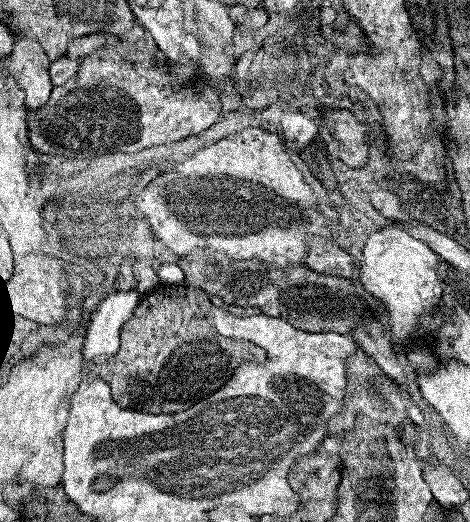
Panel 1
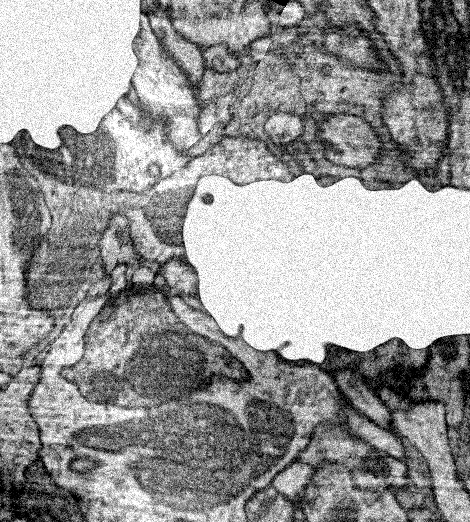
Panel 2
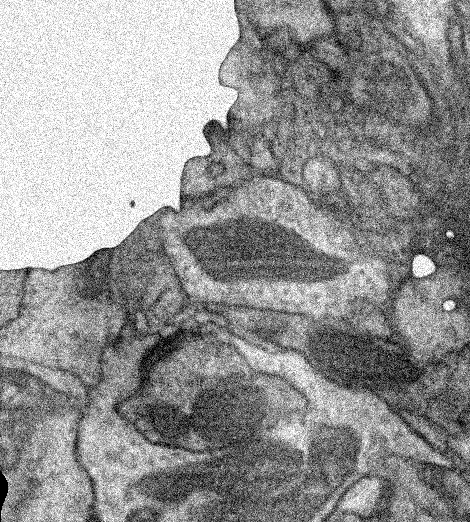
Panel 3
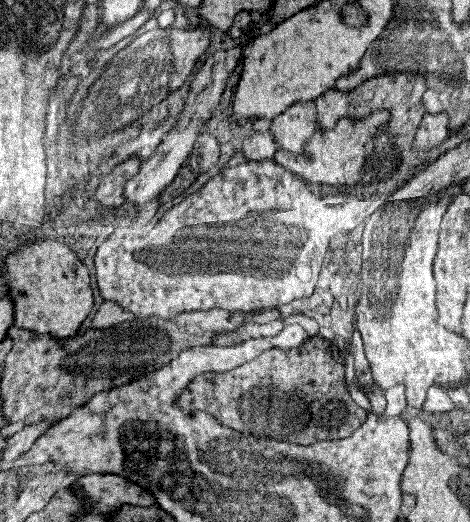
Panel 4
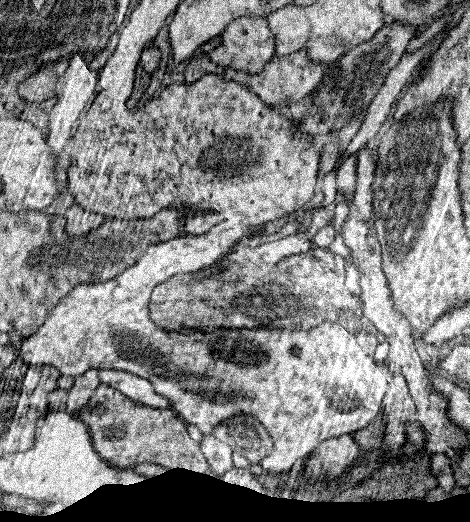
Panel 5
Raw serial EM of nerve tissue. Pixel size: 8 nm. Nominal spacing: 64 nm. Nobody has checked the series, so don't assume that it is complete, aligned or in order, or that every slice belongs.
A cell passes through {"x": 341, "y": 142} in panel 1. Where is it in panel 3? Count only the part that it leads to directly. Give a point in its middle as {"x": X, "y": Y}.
{"x": 403, "y": 204}

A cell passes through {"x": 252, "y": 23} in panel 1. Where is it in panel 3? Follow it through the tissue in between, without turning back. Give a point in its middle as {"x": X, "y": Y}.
{"x": 281, "y": 41}

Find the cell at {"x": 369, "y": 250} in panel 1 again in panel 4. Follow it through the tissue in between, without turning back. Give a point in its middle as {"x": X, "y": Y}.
{"x": 52, "y": 288}

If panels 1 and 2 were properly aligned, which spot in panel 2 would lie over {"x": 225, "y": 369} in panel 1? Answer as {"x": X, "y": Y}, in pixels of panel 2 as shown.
{"x": 196, "y": 366}

